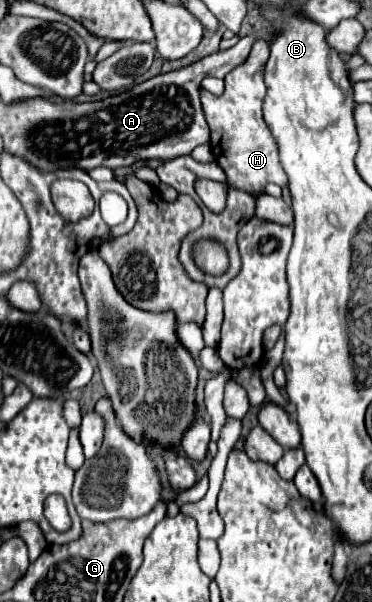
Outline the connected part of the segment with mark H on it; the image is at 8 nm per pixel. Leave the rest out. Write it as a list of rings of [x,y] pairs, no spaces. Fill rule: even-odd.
[[[256,39],[248,59],[226,75],[226,79],[224,79],[226,89],[220,97],[214,97],[212,93],[208,93],[204,89],[200,91],[204,115],[210,125],[212,137],[222,137],[216,143],[212,143],[212,139],[210,139],[210,147],[212,147],[212,153],[214,153],[218,165],[224,167],[226,181],[218,183],[218,181],[198,179],[194,183],[194,189],[196,189],[198,197],[202,199],[202,203],[214,213],[224,209],[228,187],[238,187],[252,195],[258,195],[260,191],[264,191],[264,187],[268,183],[276,183],[282,189],[288,187],[288,177],[278,161],[276,141],[274,141],[268,125],[262,119],[262,101],[266,95],[262,77],[264,77],[264,67],[266,67],[268,55],[270,55],[268,43],[264,39]]]

